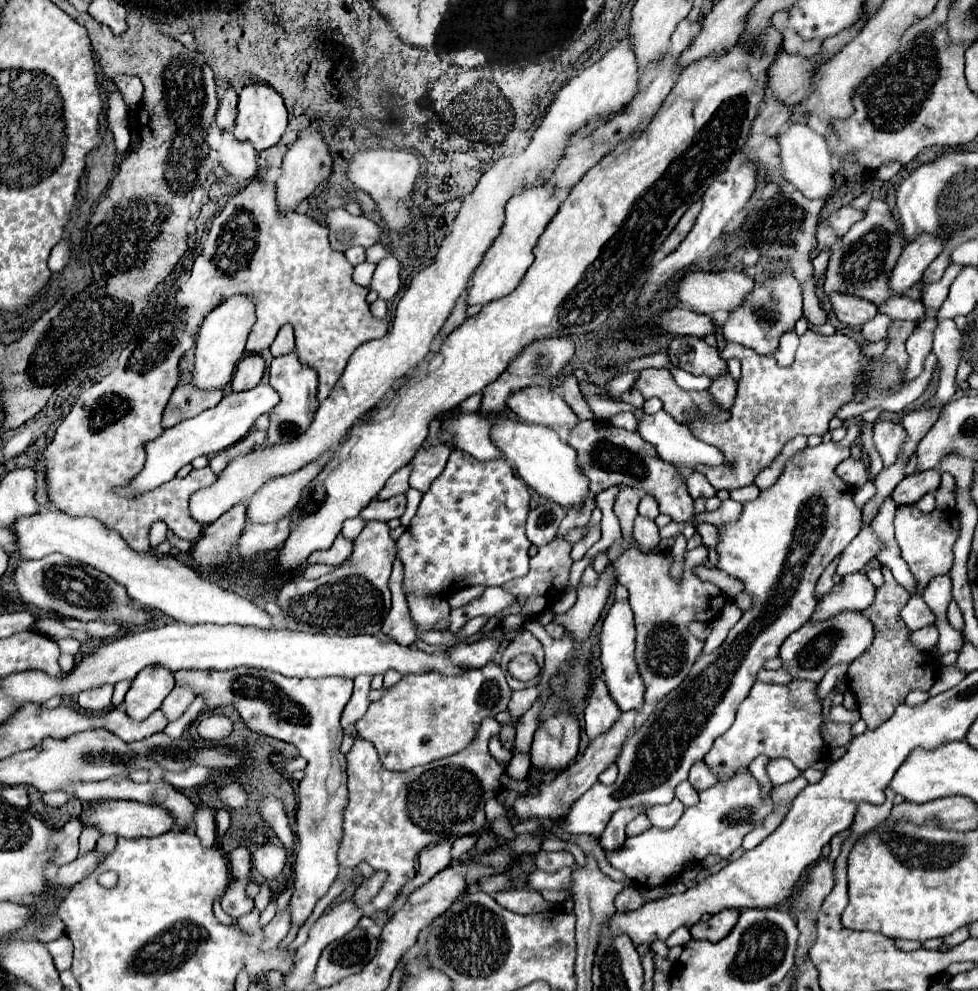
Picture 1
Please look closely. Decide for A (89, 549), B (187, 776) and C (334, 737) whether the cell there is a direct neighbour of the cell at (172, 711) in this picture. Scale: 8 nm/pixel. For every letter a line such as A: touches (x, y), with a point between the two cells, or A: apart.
A: apart
B: apart
C: touches (188, 686)

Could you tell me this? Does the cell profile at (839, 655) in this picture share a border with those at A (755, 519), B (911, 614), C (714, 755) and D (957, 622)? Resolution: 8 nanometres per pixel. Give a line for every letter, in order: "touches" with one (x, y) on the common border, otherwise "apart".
A: touches (790, 634)
B: apart
C: touches (806, 679)
D: apart

